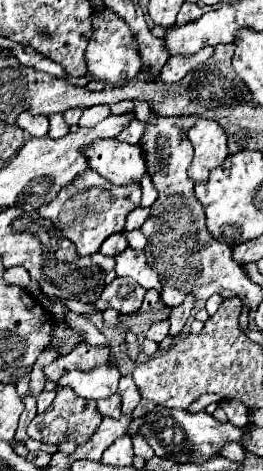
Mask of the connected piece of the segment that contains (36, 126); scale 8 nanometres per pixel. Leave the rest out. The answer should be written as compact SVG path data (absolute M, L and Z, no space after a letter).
M23 110L23 114L17 118L17 126L27 130L31 136L47 136L49 122L43 114L27 114L27 110Z

